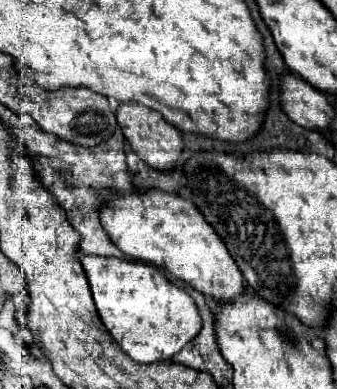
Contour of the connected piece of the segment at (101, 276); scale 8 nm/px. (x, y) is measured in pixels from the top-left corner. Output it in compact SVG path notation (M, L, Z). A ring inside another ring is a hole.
M82 254L84 266L98 316L120 348L140 364L170 360L202 328L196 302L188 292L172 284L162 270L128 258L98 258Z

